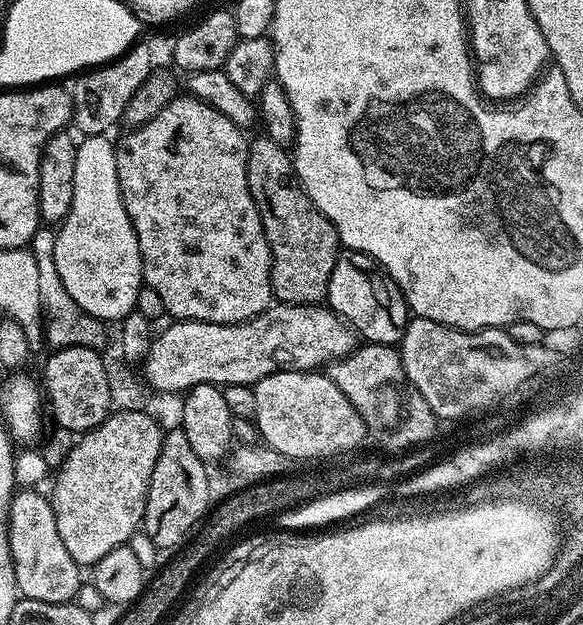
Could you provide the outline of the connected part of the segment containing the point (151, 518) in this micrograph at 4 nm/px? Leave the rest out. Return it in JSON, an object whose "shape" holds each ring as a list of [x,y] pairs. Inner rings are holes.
{"shape":[[[179,425],[173,427],[173,431],[164,431],[158,461],[150,477],[142,524],[143,534],[148,534],[156,547],[179,548],[189,538],[187,535],[192,530],[197,530],[198,524],[209,514],[214,503],[212,483],[208,480],[207,469],[204,468],[207,467],[205,460],[200,459],[198,453],[194,453],[184,428]]]}

